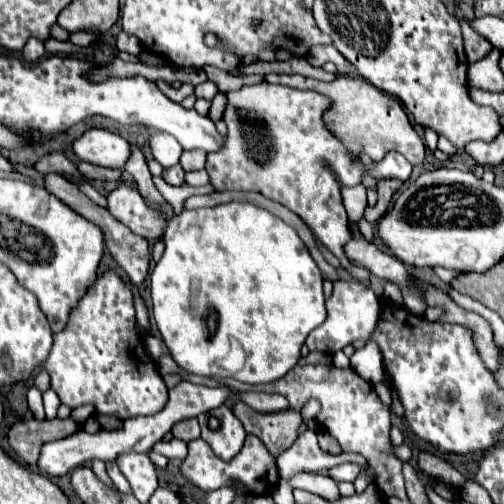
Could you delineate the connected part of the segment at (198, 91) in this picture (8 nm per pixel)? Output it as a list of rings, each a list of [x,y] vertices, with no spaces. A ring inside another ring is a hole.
[[[208,80],[195,87],[194,91],[197,98],[205,98],[207,100],[212,100],[214,96],[218,93],[218,88],[215,83]]]

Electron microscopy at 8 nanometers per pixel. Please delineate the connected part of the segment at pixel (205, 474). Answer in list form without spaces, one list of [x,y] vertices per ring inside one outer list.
[[[246,435],[242,451],[232,459],[232,461],[222,461],[220,457],[214,455],[212,447],[204,439],[194,439],[188,443],[188,455],[180,465],[182,477],[196,489],[210,493],[218,487],[232,487],[234,483],[242,485],[246,491],[252,495],[272,495],[274,489],[278,487],[278,467],[276,467],[276,457],[260,443],[258,437]]]

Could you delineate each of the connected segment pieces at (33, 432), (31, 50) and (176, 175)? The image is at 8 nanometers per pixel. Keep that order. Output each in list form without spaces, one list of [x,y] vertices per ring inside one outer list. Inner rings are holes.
[[[56,417],[56,419],[42,419],[42,421],[30,419],[30,421],[20,421],[10,429],[8,441],[16,451],[16,455],[20,457],[20,461],[28,465],[36,465],[40,457],[40,447],[44,443],[68,437],[76,433],[80,427],[82,423],[78,423],[72,417],[66,419]]]
[[[30,37],[28,43],[26,43],[26,47],[22,49],[22,57],[24,57],[26,61],[38,61],[44,53],[46,53],[44,41],[42,41],[42,39],[36,39],[36,37]]]
[[[174,165],[174,167],[164,169],[162,179],[164,179],[168,185],[182,185],[182,183],[184,183],[184,169],[182,169],[182,165]]]

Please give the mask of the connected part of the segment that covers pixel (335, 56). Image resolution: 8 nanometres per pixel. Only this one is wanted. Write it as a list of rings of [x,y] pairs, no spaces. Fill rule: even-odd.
[[[316,45],[314,49],[310,49],[306,61],[312,67],[322,67],[324,63],[332,61],[338,67],[338,73],[350,73],[352,71],[352,65],[336,51],[334,45]]]

